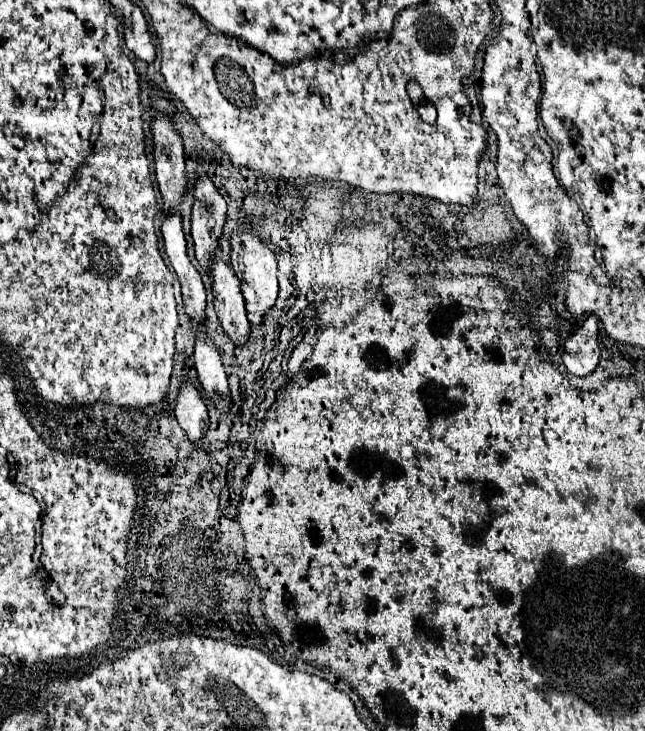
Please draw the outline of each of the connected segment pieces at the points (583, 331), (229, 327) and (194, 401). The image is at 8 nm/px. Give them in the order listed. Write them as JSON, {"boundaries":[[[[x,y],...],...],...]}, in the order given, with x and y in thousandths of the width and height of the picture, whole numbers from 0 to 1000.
{"boundaries":[[[[910,432],[907,440],[879,462],[873,479],[873,498],[891,514],[910,514],[926,503],[926,432]]],[[[340,347],[333,350],[327,380],[330,380],[333,424],[349,457],[355,460],[355,465],[361,465],[364,473],[383,471],[389,457],[389,443],[380,430],[374,389],[358,364],[349,361],[349,356]]],[[[287,523],[274,542],[271,572],[284,585],[287,596],[302,610],[312,610],[312,599],[324,585],[324,569],[321,569],[321,555],[315,553],[305,531],[296,523]]]]}

